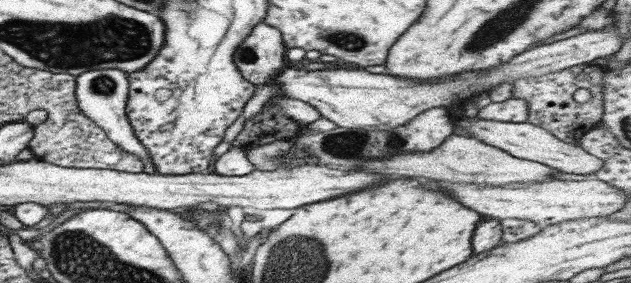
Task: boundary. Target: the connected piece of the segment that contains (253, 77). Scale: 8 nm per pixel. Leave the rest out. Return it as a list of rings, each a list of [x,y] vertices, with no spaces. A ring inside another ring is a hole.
[[[262,20],[240,41],[232,62],[238,72],[255,87],[272,84],[271,80],[284,66],[284,46],[280,32]]]

